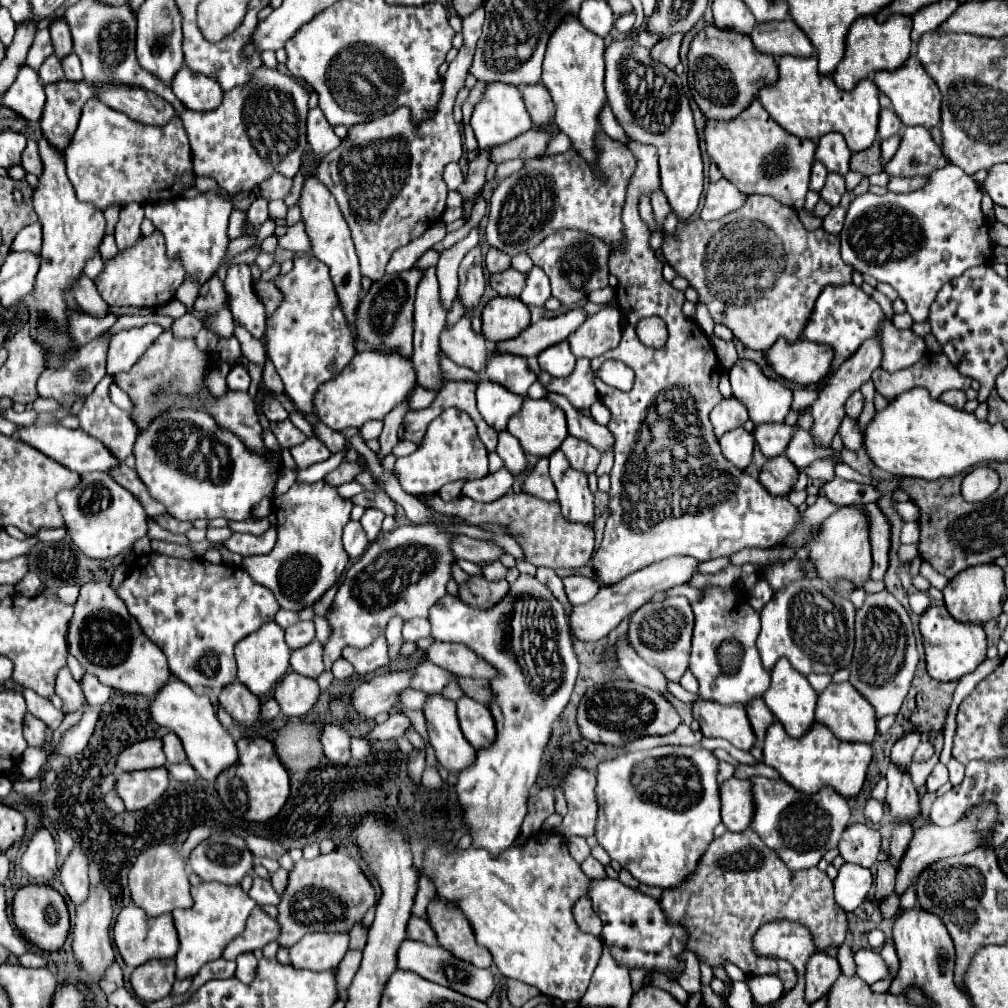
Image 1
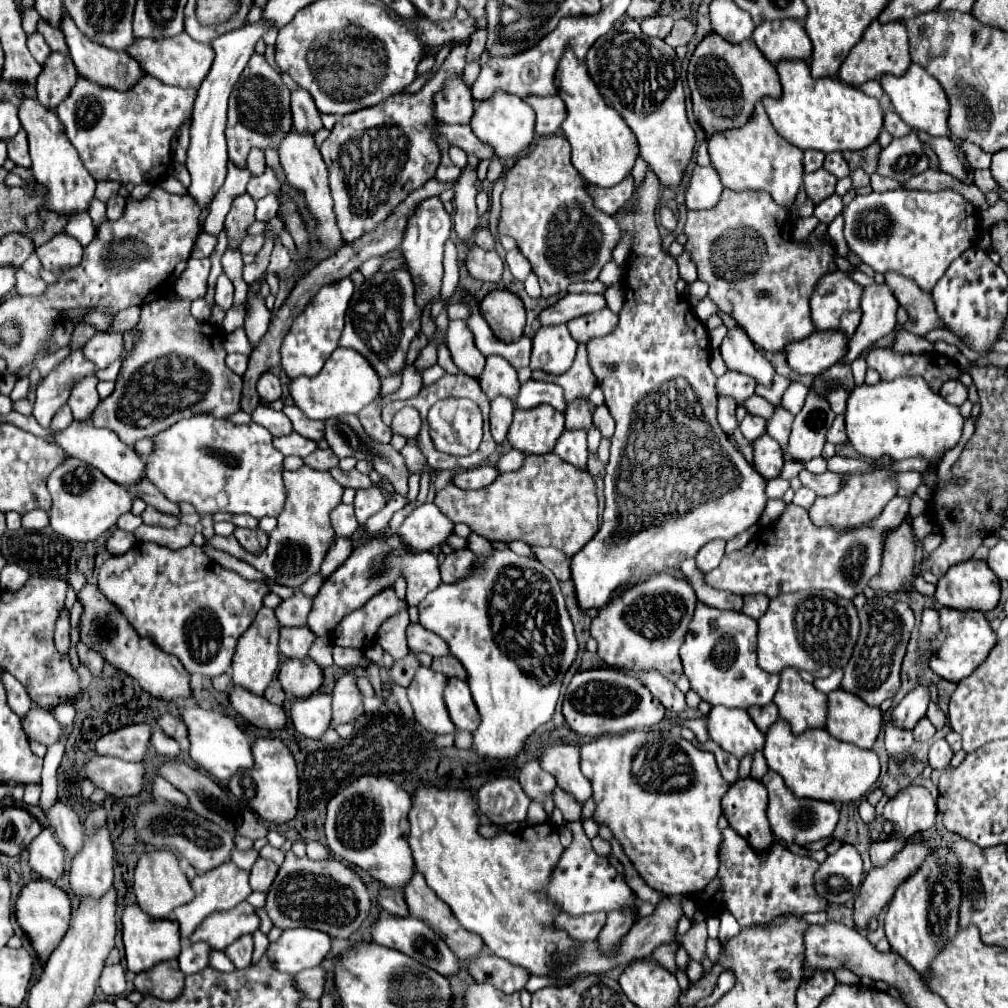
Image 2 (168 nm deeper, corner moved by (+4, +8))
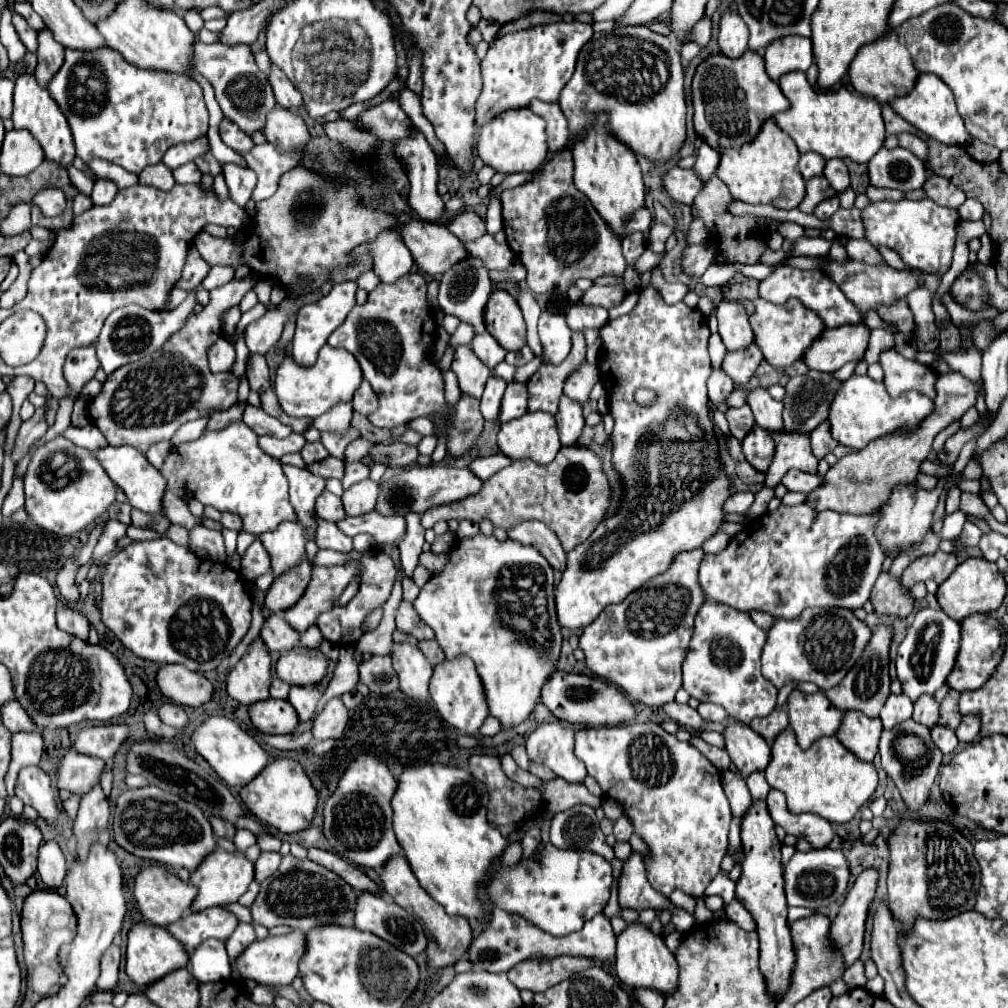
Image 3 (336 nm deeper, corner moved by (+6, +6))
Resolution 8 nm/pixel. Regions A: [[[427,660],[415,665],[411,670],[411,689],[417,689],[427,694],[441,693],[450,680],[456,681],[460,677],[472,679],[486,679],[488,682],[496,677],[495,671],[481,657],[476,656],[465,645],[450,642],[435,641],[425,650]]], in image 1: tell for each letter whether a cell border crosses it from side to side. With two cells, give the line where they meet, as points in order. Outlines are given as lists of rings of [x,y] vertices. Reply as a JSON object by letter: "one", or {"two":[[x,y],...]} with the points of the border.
{"A":{"two":[[427,660],[443,668],[459,677]]}}

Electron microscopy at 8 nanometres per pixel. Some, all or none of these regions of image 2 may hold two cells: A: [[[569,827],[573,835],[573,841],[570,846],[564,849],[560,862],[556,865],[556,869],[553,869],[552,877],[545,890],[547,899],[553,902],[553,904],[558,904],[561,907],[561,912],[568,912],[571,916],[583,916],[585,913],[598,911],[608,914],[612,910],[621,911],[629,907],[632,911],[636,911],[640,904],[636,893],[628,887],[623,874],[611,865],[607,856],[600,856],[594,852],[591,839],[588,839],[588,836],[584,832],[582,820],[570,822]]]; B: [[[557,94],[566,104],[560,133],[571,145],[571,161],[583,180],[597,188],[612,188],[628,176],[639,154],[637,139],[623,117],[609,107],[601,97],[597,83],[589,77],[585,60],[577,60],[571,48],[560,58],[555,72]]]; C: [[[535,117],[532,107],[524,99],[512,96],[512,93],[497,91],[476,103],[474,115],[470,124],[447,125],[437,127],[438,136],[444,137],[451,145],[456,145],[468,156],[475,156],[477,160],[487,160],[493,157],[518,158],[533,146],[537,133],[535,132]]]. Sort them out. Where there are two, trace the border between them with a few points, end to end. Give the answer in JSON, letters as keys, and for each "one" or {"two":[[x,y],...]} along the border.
{"A":"one","B":"one","C":{"two":[[469,124],[473,134],[492,149],[494,156]]}}

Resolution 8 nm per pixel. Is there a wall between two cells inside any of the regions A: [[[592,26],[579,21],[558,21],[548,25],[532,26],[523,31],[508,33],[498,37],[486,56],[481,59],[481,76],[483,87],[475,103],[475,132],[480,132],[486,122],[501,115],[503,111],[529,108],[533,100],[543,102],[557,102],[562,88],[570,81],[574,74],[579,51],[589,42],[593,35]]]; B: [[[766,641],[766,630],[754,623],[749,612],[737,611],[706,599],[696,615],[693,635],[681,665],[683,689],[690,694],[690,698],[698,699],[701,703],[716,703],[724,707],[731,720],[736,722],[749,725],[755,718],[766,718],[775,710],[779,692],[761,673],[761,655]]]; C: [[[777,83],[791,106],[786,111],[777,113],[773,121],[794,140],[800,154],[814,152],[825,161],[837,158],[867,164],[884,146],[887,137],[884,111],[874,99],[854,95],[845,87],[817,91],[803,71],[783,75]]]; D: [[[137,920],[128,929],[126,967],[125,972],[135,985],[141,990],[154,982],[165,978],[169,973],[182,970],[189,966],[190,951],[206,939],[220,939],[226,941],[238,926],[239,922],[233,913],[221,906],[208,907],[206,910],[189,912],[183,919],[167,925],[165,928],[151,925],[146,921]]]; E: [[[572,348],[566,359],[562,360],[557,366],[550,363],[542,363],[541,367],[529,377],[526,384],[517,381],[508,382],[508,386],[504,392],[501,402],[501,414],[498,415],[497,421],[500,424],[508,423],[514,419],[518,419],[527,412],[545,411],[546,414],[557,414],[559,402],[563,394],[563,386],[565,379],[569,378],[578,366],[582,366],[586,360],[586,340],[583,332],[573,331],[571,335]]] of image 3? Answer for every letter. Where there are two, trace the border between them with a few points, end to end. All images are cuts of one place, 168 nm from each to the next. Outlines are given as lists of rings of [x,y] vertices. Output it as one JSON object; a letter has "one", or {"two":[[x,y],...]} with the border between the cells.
{"A":"one","B":"one","C":"one","D":{"two":[[164,928],[177,940],[189,951]]},"E":{"two":[[525,384],[528,396],[526,408],[528,411]]}}

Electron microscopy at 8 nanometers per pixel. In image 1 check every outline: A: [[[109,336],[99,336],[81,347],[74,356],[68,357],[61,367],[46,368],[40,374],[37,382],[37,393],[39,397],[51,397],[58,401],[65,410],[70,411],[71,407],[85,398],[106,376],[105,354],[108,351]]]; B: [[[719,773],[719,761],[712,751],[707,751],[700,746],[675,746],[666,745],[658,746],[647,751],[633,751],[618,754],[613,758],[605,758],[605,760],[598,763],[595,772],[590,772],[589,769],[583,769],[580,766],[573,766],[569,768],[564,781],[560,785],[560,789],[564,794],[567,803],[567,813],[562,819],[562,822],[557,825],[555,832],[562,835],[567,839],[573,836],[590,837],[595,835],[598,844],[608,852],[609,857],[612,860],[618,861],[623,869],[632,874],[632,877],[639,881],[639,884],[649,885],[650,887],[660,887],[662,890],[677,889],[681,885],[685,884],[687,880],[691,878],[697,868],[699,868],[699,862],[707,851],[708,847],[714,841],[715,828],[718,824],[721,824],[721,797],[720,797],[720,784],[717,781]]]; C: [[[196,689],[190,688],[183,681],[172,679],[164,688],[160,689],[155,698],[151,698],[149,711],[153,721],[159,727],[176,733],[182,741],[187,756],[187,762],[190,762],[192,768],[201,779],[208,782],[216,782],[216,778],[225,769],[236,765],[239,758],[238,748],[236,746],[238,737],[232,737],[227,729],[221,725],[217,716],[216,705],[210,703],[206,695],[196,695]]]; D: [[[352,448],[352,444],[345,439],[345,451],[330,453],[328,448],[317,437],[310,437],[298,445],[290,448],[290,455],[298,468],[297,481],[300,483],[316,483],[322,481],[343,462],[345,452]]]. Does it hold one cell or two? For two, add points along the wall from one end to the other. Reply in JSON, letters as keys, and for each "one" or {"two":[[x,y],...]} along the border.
{"A":"one","B":{"two":[[595,772],[594,791],[597,801],[595,834]]},"C":"one","D":{"two":[[331,454],[325,460],[314,462],[298,470]]}}

